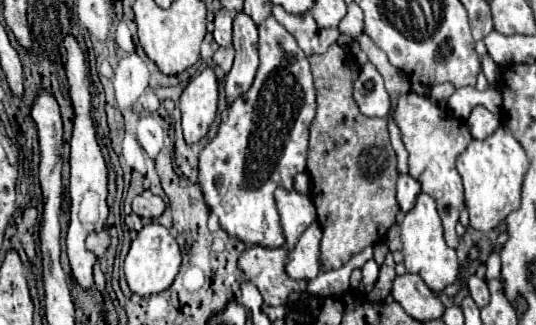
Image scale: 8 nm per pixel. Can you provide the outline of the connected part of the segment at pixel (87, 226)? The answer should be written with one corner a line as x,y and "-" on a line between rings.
66,36
62,46
68,52
68,82
70,82
70,98
74,104
74,134
70,140
70,200
72,200
72,208
70,208
70,226
68,226
68,238
66,238
66,248
68,248
68,258
70,258
70,266
72,266
72,274
76,278
76,282
84,288
84,290
94,290
94,264
96,264
96,254
88,252
84,240
88,238
88,234
92,232
100,232
106,228
106,218
108,218
108,204
106,204
106,178
108,178
108,170
106,170
106,162
104,156
100,152
100,146
96,142
96,132
90,120
90,90
88,90
88,80
86,80
86,62
84,62
84,54
78,46
78,42
72,36

